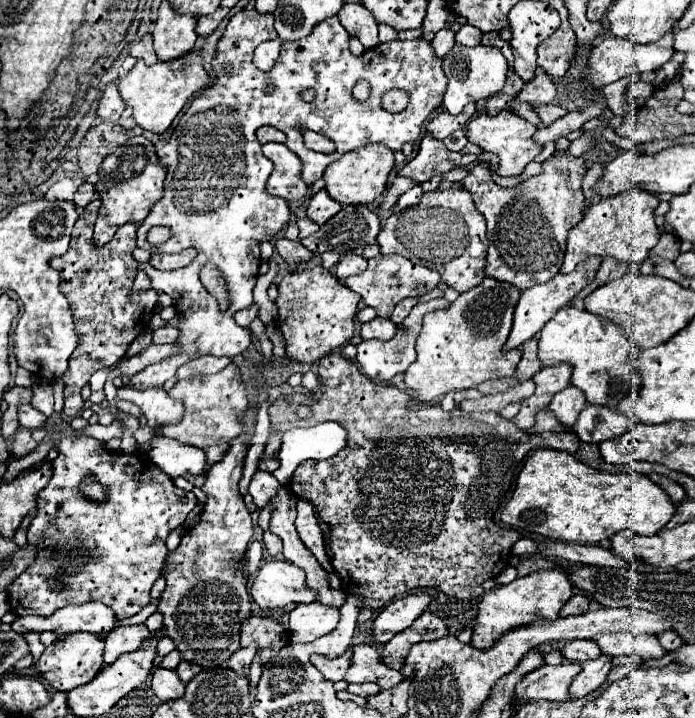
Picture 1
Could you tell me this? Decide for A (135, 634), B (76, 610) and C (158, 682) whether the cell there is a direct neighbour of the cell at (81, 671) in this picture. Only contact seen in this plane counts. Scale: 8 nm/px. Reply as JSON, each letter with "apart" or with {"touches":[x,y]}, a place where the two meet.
{"A":{"touches":[103,652]},"B":{"touches":[79,631]},"C":"apart"}

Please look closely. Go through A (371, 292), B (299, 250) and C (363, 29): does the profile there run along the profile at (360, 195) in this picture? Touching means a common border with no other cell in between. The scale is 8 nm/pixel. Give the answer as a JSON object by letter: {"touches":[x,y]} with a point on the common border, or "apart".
{"A":"apart","B":"apart","C":"apart"}

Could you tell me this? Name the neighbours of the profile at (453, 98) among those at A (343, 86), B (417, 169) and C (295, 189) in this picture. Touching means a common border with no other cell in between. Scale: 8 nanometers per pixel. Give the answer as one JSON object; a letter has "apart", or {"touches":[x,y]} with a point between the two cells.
{"A":{"touches":[445,83]},"B":"apart","C":"apart"}

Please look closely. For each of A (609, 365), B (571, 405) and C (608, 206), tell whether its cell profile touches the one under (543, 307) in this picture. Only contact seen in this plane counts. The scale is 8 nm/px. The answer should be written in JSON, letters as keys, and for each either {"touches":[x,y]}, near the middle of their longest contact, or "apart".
{"A":{"touches":[550,319]},"B":"apart","C":{"touches":[581,261]}}

